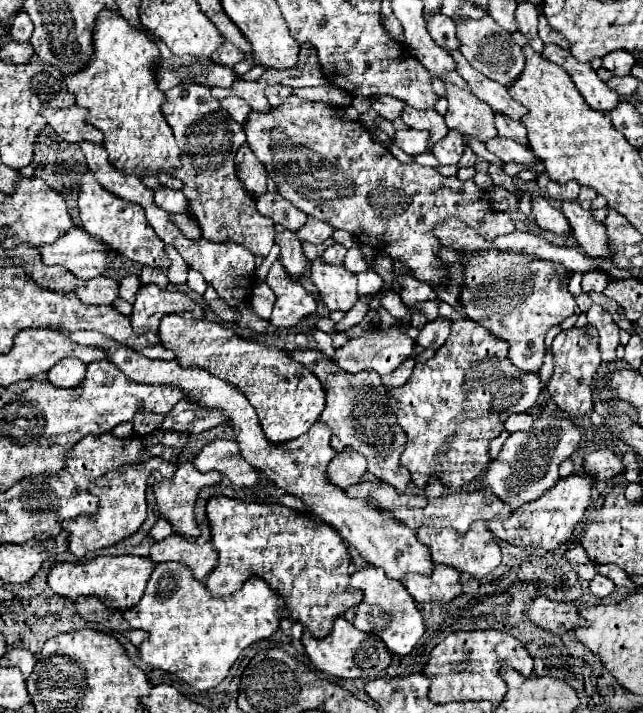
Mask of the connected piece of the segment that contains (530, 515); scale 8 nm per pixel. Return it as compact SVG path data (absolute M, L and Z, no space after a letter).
M585 473L581 475L569 475L567 479L559 479L553 489L549 489L545 495L541 495L537 501L525 503L516 509L512 515L506 519L492 519L487 522L487 527L491 533L517 547L541 547L547 551L555 551L563 543L567 543L573 535L575 525L583 519L583 513L587 511L589 499L591 499L591 485L593 479Z

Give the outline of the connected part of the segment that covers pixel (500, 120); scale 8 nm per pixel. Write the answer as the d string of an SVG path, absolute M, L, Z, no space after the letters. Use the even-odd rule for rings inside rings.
M495 115L495 125L497 125L497 131L501 137L511 137L513 141L529 147L529 141L527 141L527 129L523 123L519 121L513 121L509 117L503 117L503 115Z

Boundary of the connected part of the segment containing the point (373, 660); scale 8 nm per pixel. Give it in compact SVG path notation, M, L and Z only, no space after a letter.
M337 617L331 633L323 639L315 639L315 637L307 635L307 631L305 631L301 643L305 645L305 651L311 659L311 663L315 665L315 669L319 669L327 675L333 675L333 677L341 677L341 679L373 677L373 675L385 671L391 663L391 653L385 647L385 643L381 643L381 639L377 639L377 635L373 635L373 633L361 633L345 617Z

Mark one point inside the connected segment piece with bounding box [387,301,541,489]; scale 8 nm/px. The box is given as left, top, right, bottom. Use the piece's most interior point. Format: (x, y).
(453, 406)

